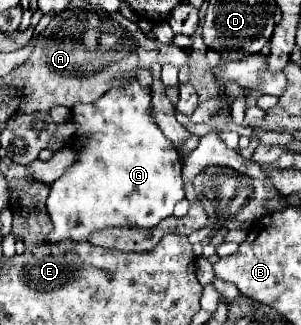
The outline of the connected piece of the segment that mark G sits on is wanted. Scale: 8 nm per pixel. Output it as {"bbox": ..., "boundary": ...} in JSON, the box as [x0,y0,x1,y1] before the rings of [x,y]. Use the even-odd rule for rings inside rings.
{"bbox":[46,79,184,241],"boundary":[[[130,79],[124,87],[112,87],[96,103],[74,105],[70,111],[70,121],[76,125],[72,149],[76,151],[78,161],[74,161],[72,167],[50,185],[46,207],[54,229],[48,235],[48,241],[84,241],[92,231],[112,225],[156,227],[162,219],[170,217],[174,205],[184,199],[184,183],[180,177],[182,161],[174,143],[154,123],[150,87],[142,87],[136,79]]]}

